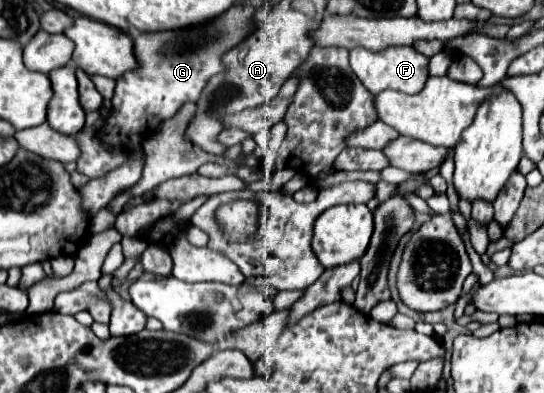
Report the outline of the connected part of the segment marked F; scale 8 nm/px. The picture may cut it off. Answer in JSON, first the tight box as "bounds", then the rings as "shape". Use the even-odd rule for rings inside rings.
{"bounds":[350,47,430,95],"shape":[[[356,47],[356,49],[350,49],[350,67],[372,95],[378,95],[386,89],[416,95],[424,89],[424,83],[430,77],[428,57],[418,53],[414,47],[390,47],[388,51],[380,51],[380,53],[368,51],[364,47]]]}

